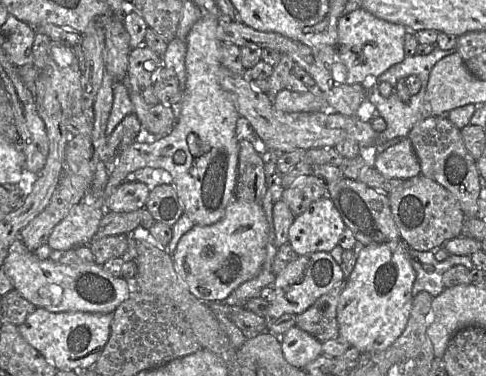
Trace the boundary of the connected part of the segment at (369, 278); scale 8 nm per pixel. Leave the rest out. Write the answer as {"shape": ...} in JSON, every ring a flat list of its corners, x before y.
{"shape":[[402,240,364,246,359,253,337,305,339,336,361,353,379,352,387,349,404,331,412,308,411,294,416,273,409,255,410,248]]}

